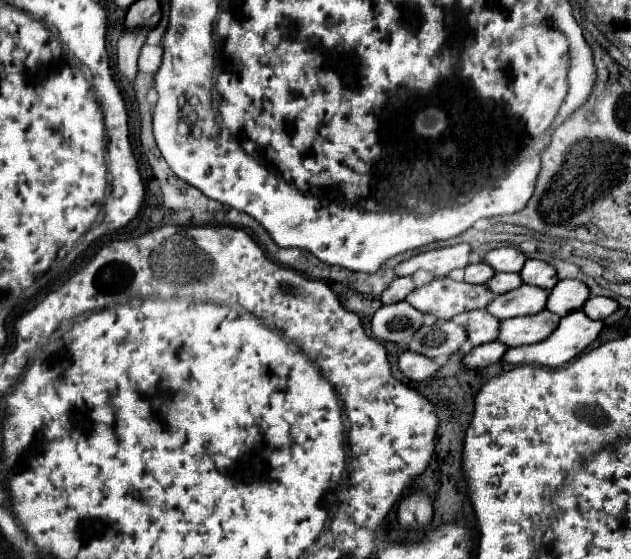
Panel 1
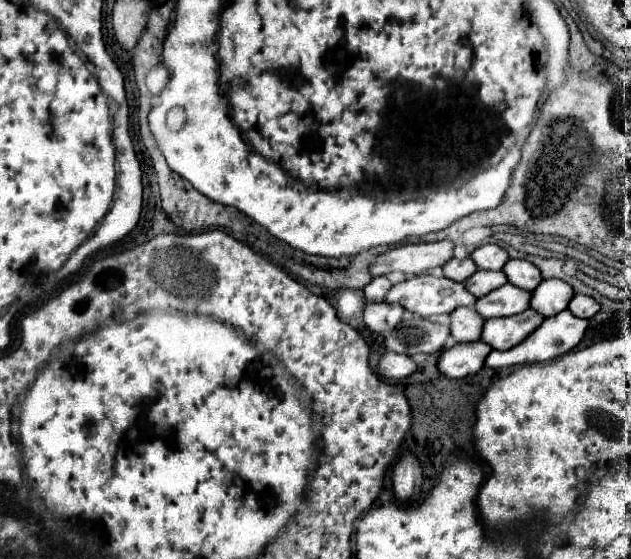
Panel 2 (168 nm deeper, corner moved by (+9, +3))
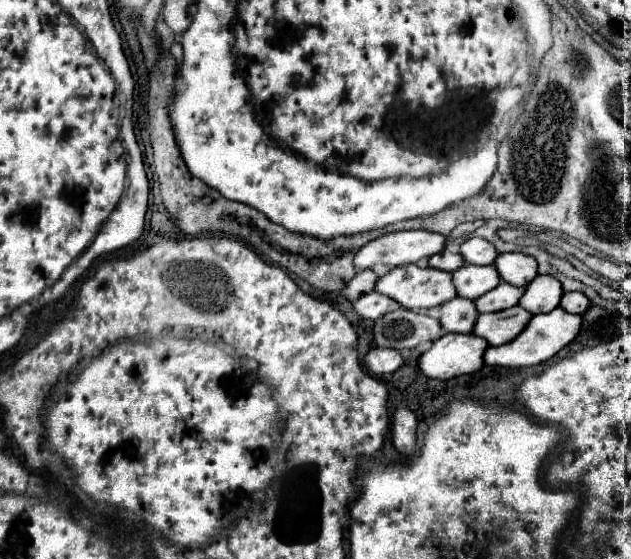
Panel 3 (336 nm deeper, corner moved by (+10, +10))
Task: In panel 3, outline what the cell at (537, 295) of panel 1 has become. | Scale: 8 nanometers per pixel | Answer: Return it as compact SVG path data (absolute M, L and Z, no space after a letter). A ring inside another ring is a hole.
M500 281L498 287L494 287L492 291L484 293L482 297L476 299L476 309L480 313L492 313L492 311L510 309L510 307L518 305L522 295L524 295L522 287L516 287L516 285L510 285L506 281Z

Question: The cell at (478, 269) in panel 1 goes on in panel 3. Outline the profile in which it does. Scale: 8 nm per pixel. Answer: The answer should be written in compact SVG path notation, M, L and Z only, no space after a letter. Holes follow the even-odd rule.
M442 251L442 253L438 253L438 255L432 255L430 259L428 259L428 263L430 263L430 267L434 267L434 269L442 269L442 271L456 271L456 269L460 269L462 265L464 265L464 257L460 255L460 253L450 253L450 251Z

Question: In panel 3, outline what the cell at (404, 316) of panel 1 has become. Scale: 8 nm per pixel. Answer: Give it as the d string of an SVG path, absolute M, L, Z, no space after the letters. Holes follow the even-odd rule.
M372 291L372 293L366 293L364 297L360 297L360 299L354 303L354 309L356 309L362 317L376 321L376 319L380 319L380 317L388 311L390 303L392 303L390 297Z

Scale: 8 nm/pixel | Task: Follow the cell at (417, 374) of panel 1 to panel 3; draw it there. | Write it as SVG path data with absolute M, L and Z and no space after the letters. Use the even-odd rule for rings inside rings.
M374 347L366 357L364 357L364 365L368 367L370 373L374 375L386 375L386 373L394 373L396 369L400 369L404 363L404 357L400 355L400 351L396 349L386 349L386 347Z

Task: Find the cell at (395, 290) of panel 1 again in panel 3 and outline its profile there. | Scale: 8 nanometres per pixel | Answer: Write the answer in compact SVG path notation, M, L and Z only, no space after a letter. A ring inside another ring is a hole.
M370 269L360 271L360 273L348 283L346 291L342 291L342 295L344 295L346 299L350 299L350 301L356 301L358 297L370 293L370 291L374 289L376 281L378 281L378 275L376 275L374 271L370 271Z

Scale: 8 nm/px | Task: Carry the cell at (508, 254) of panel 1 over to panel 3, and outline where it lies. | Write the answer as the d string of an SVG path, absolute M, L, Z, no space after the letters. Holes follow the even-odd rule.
M480 237L466 239L460 247L460 253L472 265L492 265L498 257L498 251L494 249L494 245L488 243L486 239L480 241Z

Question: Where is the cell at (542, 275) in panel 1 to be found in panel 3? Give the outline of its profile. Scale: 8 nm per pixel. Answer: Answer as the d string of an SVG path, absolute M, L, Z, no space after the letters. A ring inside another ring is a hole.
M502 253L494 261L494 267L506 283L518 287L526 287L538 275L536 259L524 253Z

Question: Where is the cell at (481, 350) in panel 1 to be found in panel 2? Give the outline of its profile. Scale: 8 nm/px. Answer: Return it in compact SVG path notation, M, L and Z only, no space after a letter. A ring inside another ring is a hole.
M481 340L455 344L453 348L447 348L441 352L437 360L437 370L447 378L461 380L465 376L477 374L483 368L483 362L489 352L491 352L491 346Z

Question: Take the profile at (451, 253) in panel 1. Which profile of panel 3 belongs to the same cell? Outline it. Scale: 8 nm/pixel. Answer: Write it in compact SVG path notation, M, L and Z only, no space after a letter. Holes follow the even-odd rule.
M398 231L366 243L354 257L356 269L370 269L376 263L390 267L410 265L422 257L444 251L446 237L432 231Z

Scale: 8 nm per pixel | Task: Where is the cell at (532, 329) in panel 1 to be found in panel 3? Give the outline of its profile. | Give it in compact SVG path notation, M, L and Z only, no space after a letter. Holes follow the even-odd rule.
M520 305L496 313L482 313L474 325L474 333L484 337L490 345L502 345L518 337L530 319L532 315Z

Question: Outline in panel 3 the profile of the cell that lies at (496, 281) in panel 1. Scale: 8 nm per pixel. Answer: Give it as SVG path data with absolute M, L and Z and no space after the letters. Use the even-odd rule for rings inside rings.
M464 265L452 273L458 295L466 299L478 299L486 291L498 287L500 275L494 265Z

